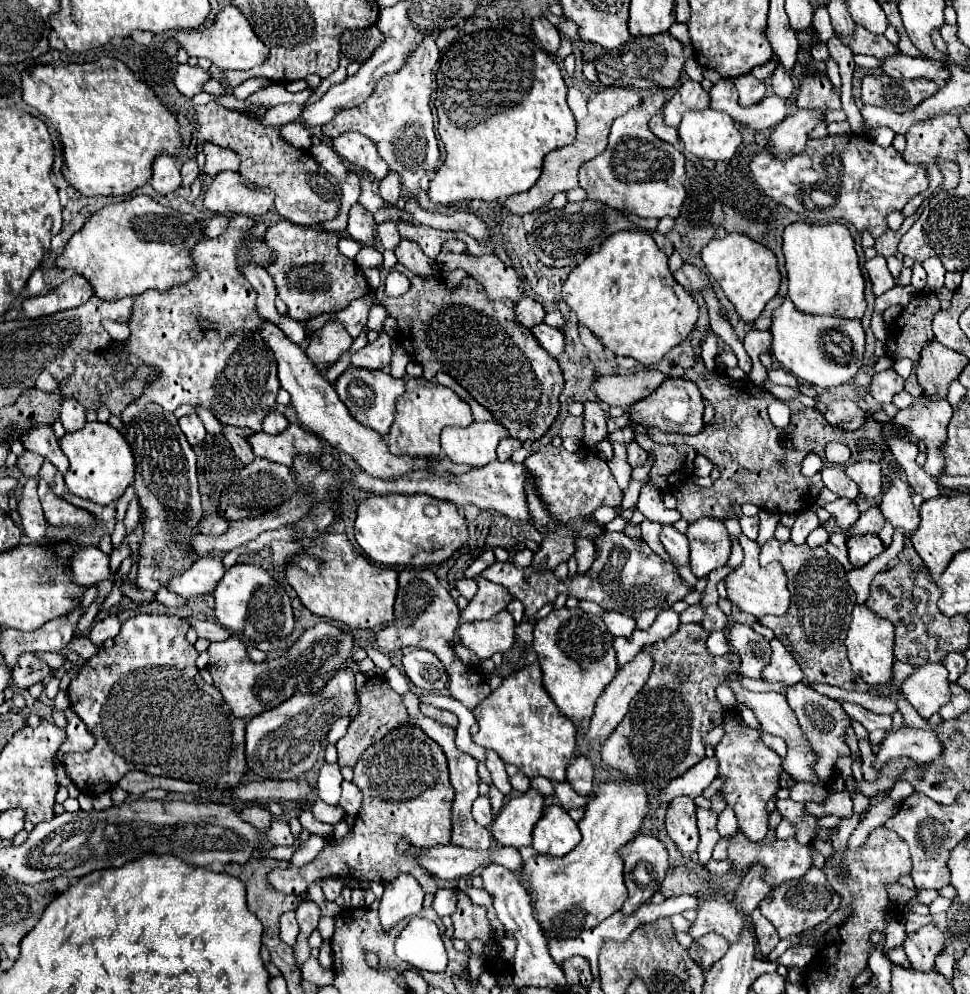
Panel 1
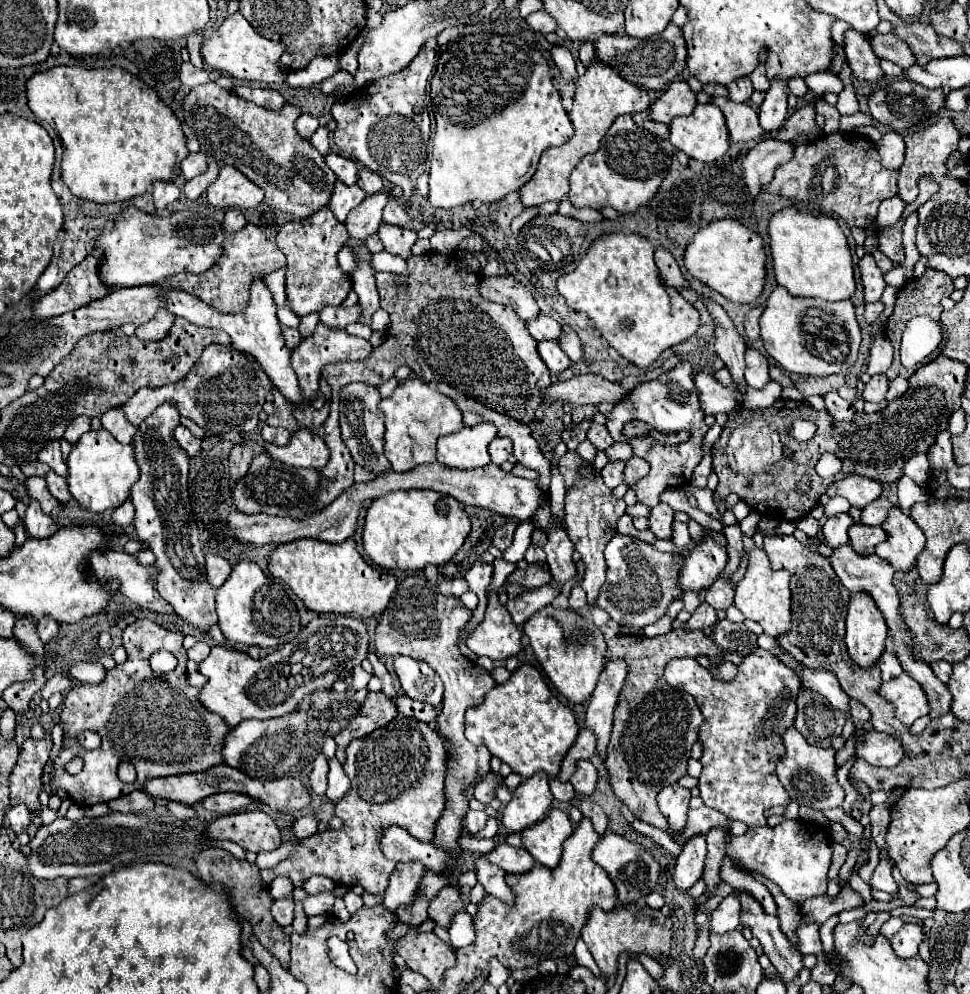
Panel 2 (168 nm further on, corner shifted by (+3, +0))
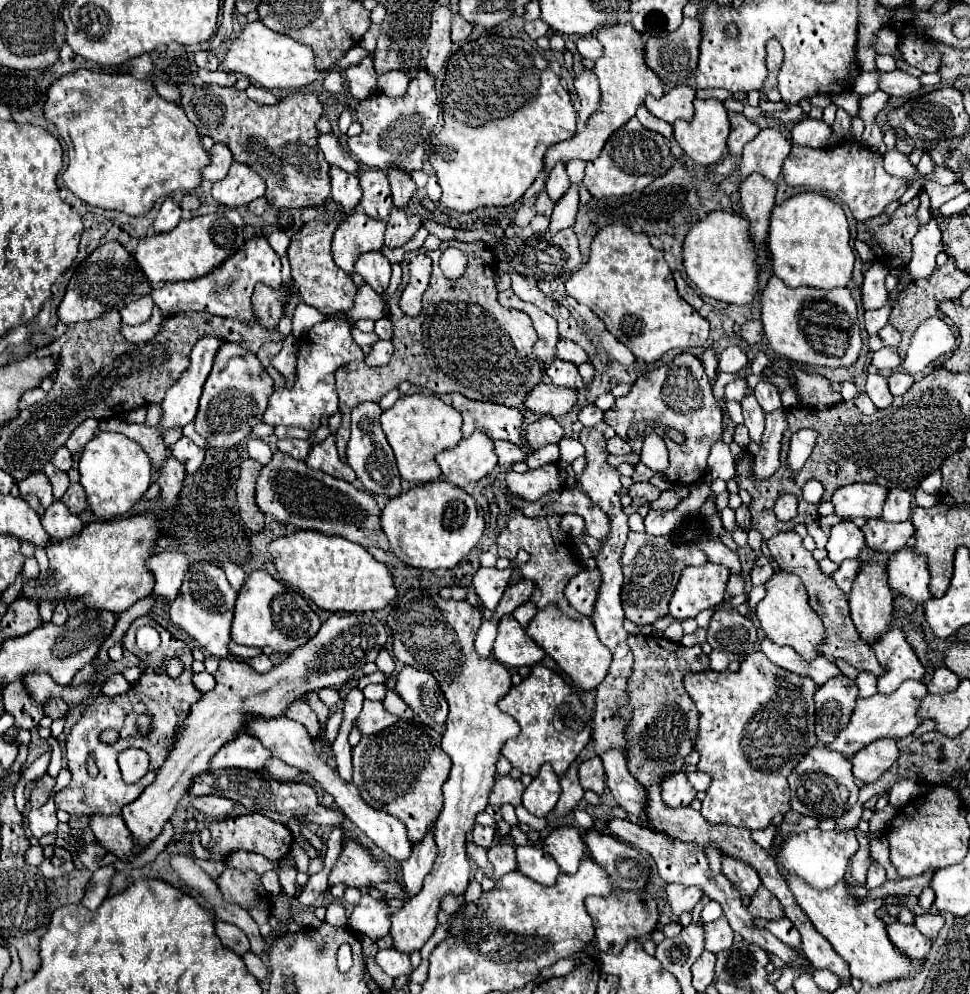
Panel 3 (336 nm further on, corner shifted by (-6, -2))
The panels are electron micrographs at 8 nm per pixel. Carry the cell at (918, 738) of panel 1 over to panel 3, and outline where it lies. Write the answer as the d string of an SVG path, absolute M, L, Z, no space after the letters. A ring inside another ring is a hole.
M880 738L852 756L854 776L862 782L874 782L900 758L898 740Z

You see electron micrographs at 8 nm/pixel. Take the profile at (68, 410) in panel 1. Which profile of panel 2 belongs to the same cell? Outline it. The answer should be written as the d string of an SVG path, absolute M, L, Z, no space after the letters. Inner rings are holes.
M79 416L79 418L75 418L69 426L67 426L67 432L65 432L65 440L69 442L69 444L75 444L85 432L89 432L91 430L91 418L87 418L87 416Z

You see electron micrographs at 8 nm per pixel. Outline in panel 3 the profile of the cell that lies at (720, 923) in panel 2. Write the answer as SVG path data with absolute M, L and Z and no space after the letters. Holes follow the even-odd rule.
M726 918L714 920L714 922L706 924L704 928L706 928L706 950L710 950L710 952L716 954L716 952L726 950L728 946L732 946L734 932L728 926L728 920Z

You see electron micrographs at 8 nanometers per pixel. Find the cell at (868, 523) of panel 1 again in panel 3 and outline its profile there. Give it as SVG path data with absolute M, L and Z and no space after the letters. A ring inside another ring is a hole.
M890 490L888 500L884 504L884 512L880 518L886 522L910 520L910 514L912 514L910 502L912 502L912 494L908 490Z

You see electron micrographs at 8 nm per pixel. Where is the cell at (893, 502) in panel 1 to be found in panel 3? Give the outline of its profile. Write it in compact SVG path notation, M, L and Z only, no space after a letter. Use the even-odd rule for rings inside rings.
M904 546L888 558L888 582L898 594L908 596L914 602L926 602L932 594L928 590L930 574L928 562L922 554L916 554L912 546Z

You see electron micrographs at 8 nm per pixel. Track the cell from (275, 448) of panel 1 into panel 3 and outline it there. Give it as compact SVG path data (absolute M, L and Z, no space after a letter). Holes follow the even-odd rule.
M332 434L326 440L312 444L312 450L306 458L306 464L314 470L322 470L326 474L332 474L334 478L342 478L342 480L348 480L348 482L352 478L356 478L356 472L338 458Z

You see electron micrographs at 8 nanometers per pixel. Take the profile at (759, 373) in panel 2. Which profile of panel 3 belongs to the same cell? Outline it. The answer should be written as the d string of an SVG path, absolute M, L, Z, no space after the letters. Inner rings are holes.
M762 380L756 384L754 388L754 394L756 394L756 400L758 404L764 408L764 412L772 412L772 410L778 410L782 408L782 402L780 402L780 394L778 394L778 388L772 384L772 380Z

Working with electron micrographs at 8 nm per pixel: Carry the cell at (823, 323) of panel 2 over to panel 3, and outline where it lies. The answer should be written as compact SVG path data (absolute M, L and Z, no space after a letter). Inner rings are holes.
M772 276L760 296L760 302L764 334L772 350L782 358L792 364L826 368L848 368L856 364L862 348L862 330L856 314L856 302L848 288L788 288L780 278Z

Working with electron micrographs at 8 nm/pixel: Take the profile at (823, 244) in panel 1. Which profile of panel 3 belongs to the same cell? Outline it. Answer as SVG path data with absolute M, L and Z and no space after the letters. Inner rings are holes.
M802 192L796 194L782 204L774 206L770 216L770 234L768 234L768 248L772 252L772 264L774 274L786 284L786 286L812 286L820 290L832 290L832 288L846 288L852 282L852 270L854 270L854 252L850 248L850 230L844 210L834 204L832 200L824 198L816 192Z

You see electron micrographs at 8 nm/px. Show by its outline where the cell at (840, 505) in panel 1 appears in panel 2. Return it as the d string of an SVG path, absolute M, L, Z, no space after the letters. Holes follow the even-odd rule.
M837 514L837 516L827 518L827 522L823 524L823 530L821 530L823 532L823 542L833 550L847 544L849 542L847 530L849 530L851 524L853 524L853 520L851 520L849 514Z

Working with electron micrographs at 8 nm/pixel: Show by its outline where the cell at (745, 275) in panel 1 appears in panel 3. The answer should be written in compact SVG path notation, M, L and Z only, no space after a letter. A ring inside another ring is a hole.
M710 212L684 238L684 270L702 294L728 304L750 304L758 294L758 250L750 236L750 222L728 212Z

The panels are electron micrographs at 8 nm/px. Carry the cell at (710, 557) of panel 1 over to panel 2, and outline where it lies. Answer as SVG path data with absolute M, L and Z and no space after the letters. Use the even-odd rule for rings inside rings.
M705 536L689 554L683 568L677 574L677 584L683 592L707 590L723 572L727 564L725 548L717 546L709 536Z

